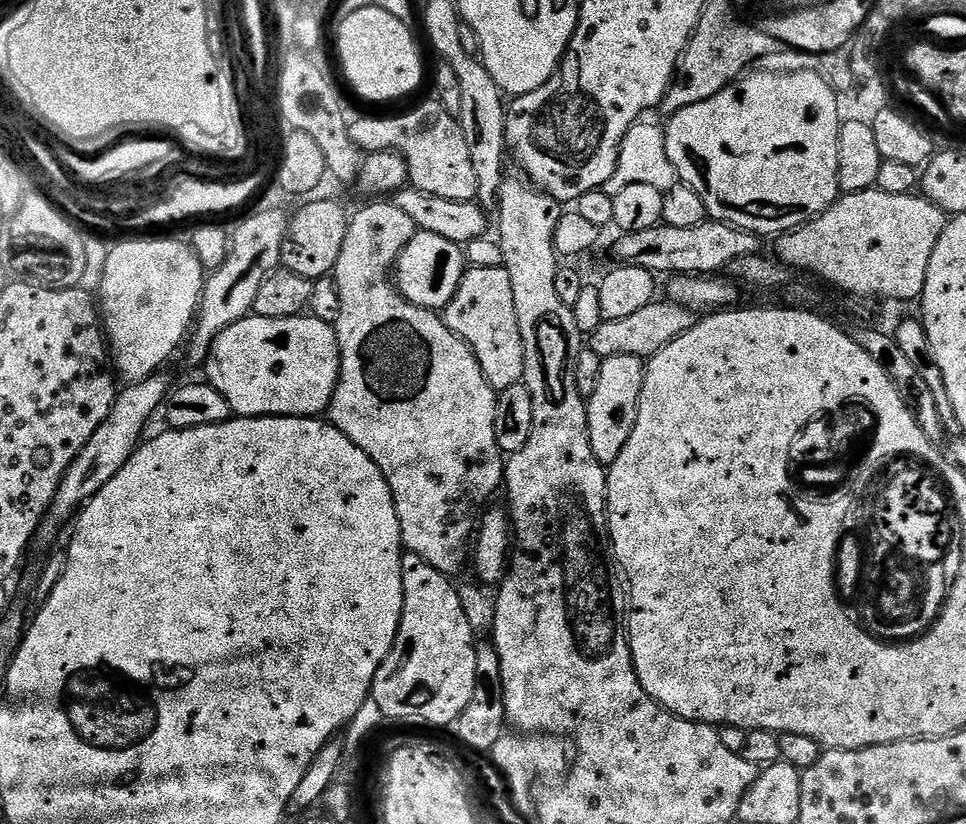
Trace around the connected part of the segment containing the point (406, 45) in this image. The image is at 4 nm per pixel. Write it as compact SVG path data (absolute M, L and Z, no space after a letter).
M363 8L339 22L336 48L340 51L340 64L345 78L362 99L400 100L419 86L424 68L420 65L420 52L409 25L377 8Z

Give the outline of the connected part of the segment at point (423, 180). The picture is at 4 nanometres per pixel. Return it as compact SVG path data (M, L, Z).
M437 102L420 104L413 112L405 116L360 116L348 125L348 136L360 147L361 153L373 152L399 152L404 157L408 167L408 178L411 187L419 192L434 194L438 198L450 198L451 200L477 199L477 186L473 163L470 160L469 147L466 146L465 135L457 117L451 116L443 106Z

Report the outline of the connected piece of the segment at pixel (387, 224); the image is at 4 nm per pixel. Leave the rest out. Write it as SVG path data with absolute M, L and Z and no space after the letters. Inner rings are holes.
M368 202L368 205L357 216L355 213L351 217L346 242L342 242L342 254L338 254L334 273L338 298L341 300L341 313L338 314L334 323L340 347L340 377L338 386L332 395L326 419L329 424L342 430L342 434L346 434L346 438L350 438L350 442L354 442L354 446L358 446L358 450L365 452L374 462L374 466L378 466L378 470L382 470L382 474L390 486L394 506L398 510L401 545L411 555L422 558L422 562L430 562L430 566L434 566L434 570L438 570L443 576L452 578L467 560L469 563L470 549L474 544L474 533L477 531L482 509L489 503L487 500L496 491L498 493L501 491L506 456L500 451L498 438L494 438L494 414L498 393L490 386L490 382L486 382L486 374L482 374L482 366L478 366L478 358L474 358L470 346L466 346L466 342L462 342L462 338L458 338L458 334L450 331L443 315L437 314L433 309L408 303L394 283L396 259L402 254L402 250L417 231L416 224L410 222L409 216L402 214L402 210L398 210L398 206L394 206L391 202Z

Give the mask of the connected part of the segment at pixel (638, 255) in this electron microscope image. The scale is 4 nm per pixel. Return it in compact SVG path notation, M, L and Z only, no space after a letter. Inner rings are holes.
M707 219L698 226L678 228L659 223L655 228L642 230L619 237L621 240L613 246L612 252L620 264L637 264L653 274L668 272L678 276L706 276L720 274L730 262L738 258L755 256L761 251L761 237L744 228L732 224L723 224L721 220Z

